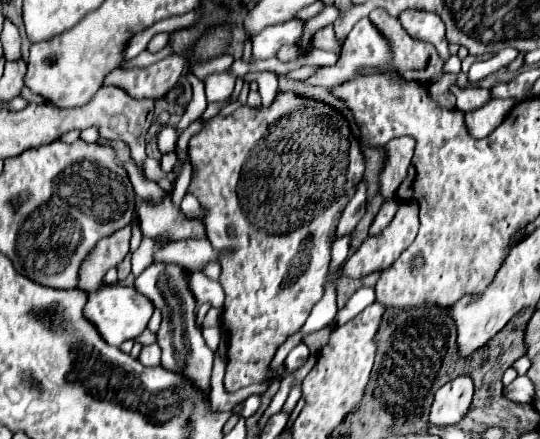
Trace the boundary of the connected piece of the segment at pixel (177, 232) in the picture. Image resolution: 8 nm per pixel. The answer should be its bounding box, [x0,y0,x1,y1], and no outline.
[138,193,206,241]

